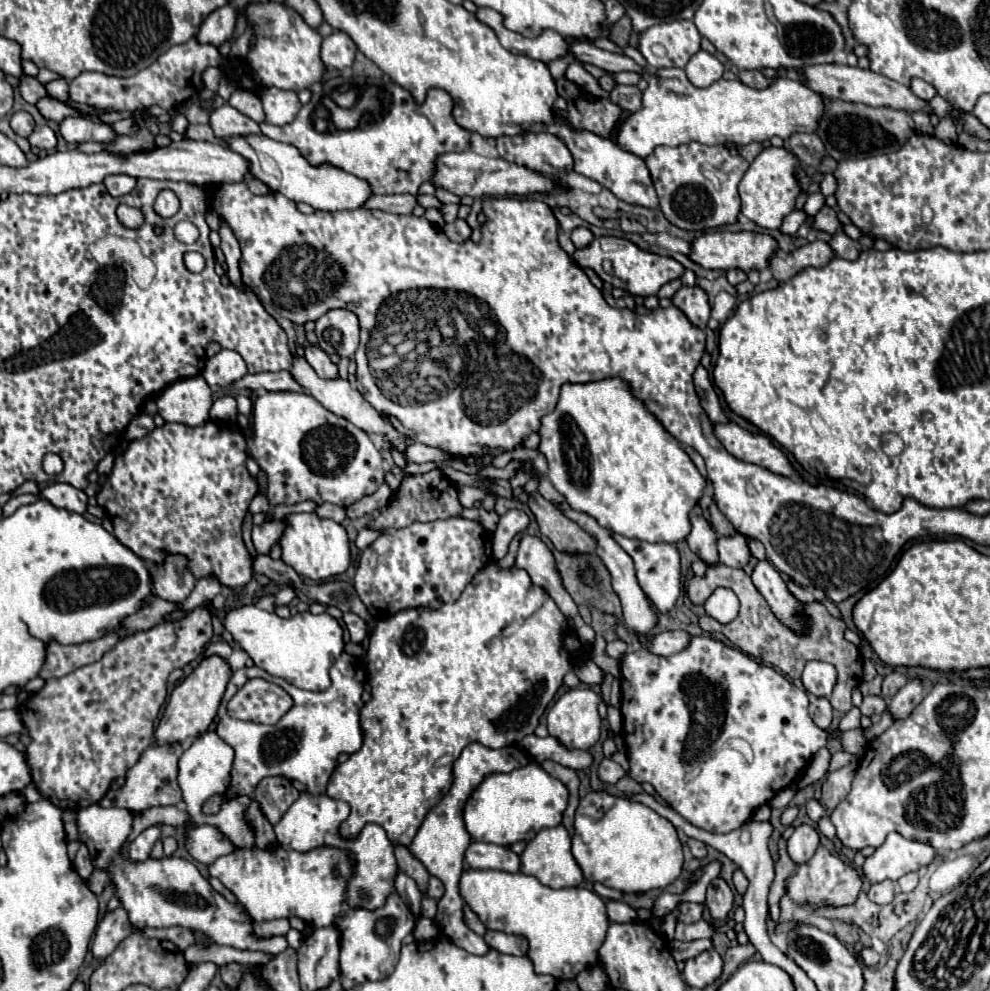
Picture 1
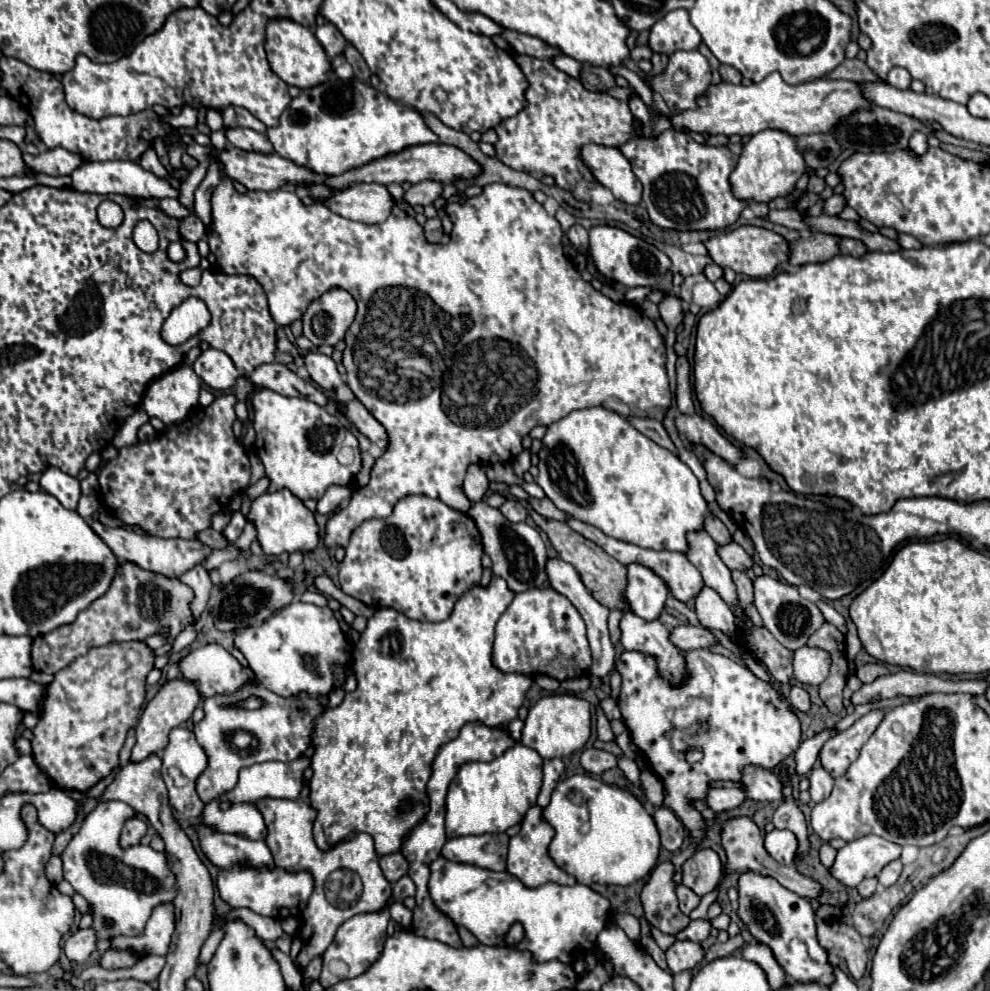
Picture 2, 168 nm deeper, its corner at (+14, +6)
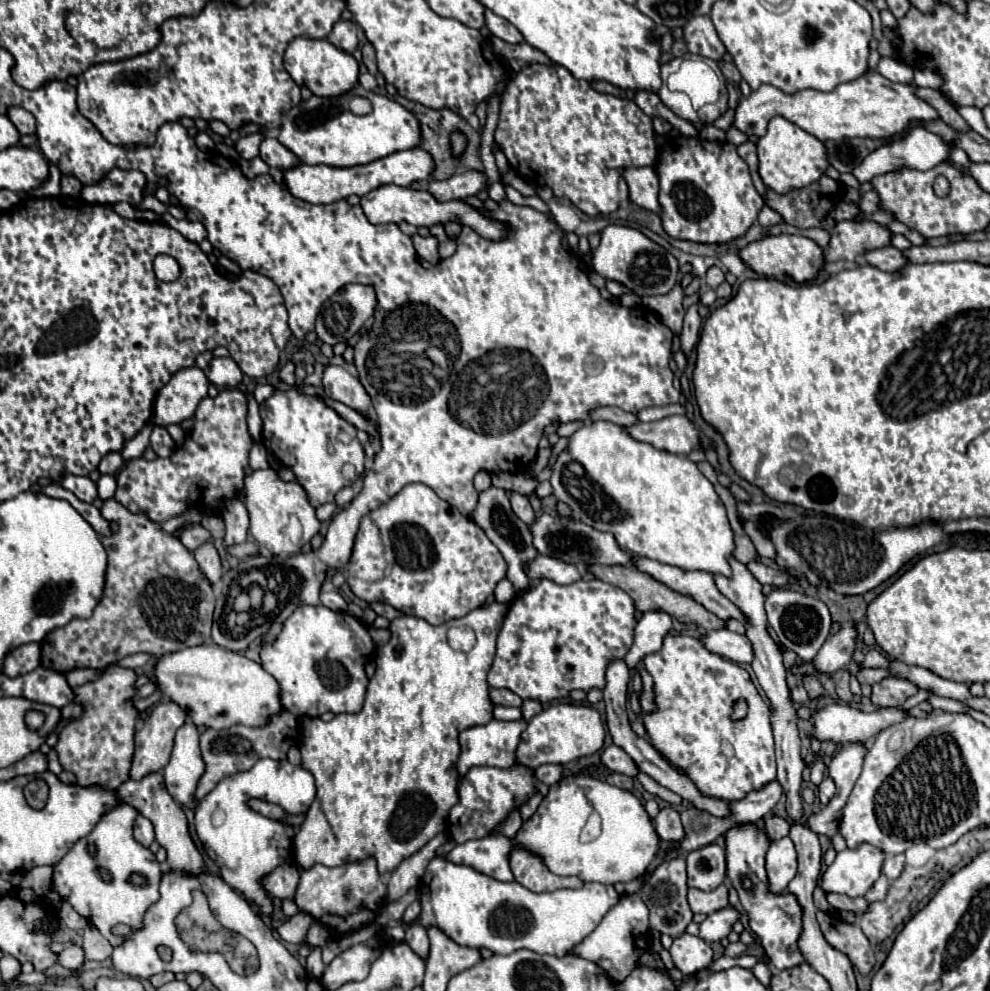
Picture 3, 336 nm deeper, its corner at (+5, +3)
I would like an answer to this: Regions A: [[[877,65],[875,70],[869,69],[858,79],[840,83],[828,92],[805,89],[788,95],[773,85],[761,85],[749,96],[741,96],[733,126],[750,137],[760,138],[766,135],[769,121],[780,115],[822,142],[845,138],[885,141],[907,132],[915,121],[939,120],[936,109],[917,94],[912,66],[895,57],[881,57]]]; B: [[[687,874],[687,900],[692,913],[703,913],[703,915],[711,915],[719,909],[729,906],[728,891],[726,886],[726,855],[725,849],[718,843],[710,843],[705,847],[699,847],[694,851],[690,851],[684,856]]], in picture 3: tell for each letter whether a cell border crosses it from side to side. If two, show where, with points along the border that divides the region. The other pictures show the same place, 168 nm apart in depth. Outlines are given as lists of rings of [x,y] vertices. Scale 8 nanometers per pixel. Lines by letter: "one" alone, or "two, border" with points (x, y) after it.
A: two, border (875, 70), (891, 81), (912, 83)
B: two, border (724, 882), (711, 890), (701, 890), (695, 887), (689, 888)

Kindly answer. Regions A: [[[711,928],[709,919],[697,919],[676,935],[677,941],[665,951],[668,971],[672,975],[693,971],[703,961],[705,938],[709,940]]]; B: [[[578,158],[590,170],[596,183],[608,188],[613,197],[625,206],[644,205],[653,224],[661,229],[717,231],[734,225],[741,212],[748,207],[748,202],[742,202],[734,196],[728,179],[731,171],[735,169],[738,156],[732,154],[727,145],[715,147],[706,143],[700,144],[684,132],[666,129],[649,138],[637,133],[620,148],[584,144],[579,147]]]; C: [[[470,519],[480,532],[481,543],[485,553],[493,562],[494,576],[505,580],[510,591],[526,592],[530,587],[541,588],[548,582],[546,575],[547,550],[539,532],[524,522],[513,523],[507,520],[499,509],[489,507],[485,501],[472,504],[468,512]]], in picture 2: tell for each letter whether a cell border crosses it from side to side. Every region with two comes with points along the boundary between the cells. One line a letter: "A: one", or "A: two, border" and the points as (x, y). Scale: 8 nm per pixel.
A: two, border (677, 941), (685, 938), (703, 944)
B: two, border (620, 148), (622, 155), (630, 164), (632, 173), (642, 186), (641, 203)
C: one

